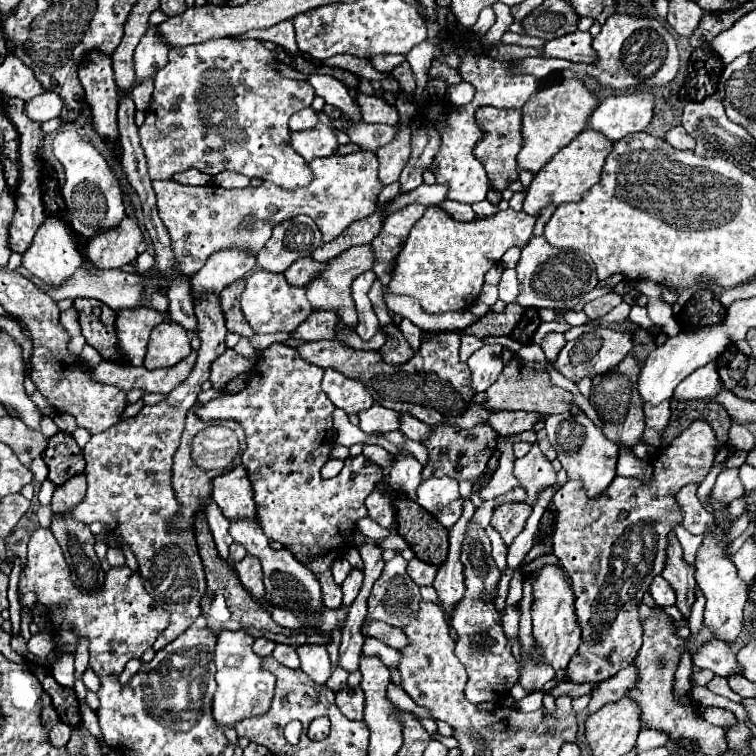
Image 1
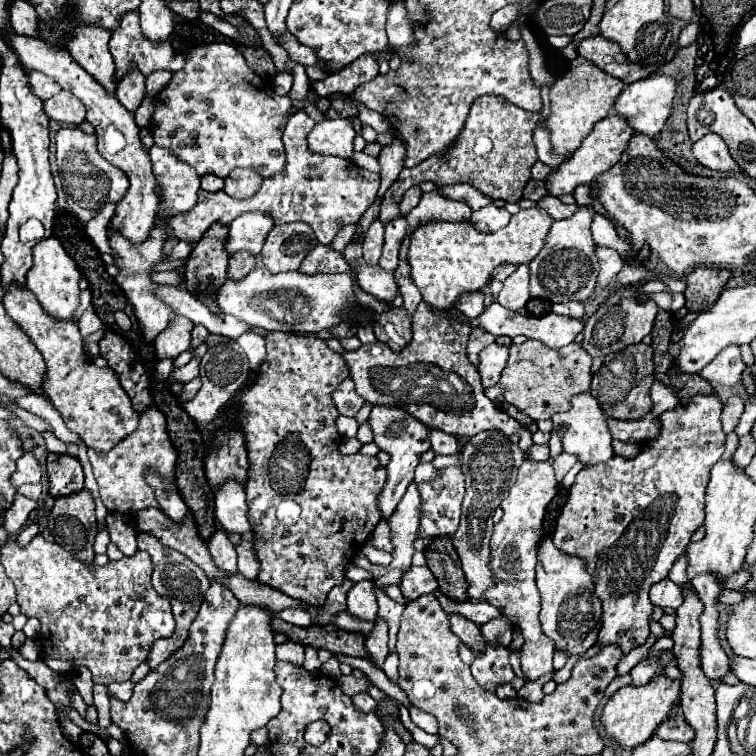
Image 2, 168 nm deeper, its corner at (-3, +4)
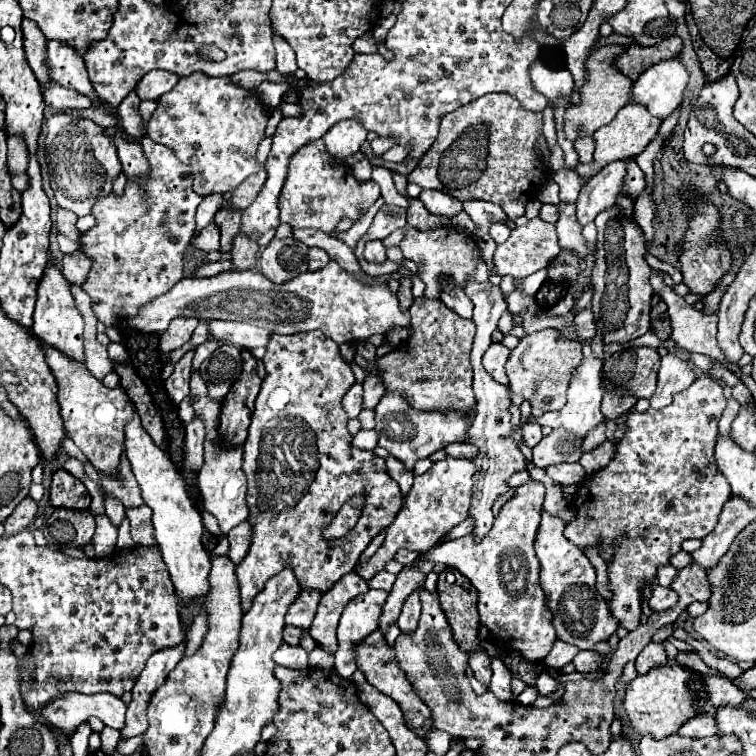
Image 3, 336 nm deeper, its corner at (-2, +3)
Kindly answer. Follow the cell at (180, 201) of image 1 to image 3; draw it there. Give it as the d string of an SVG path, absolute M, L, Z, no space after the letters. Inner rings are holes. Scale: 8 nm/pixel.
M316 140L306 144L290 158L288 178L284 182L278 208L280 220L294 226L294 228L318 228L322 232L332 232L342 218L358 220L380 196L380 188L376 182L360 184L352 176L350 166L340 166L340 162L326 154L326 146ZM334 162L334 166L332 166Z

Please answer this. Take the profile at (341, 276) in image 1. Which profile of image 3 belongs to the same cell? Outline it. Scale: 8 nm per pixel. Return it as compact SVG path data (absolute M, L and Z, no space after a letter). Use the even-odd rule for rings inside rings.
M372 240L366 244L366 250L364 250L364 258L368 262L384 262L386 260L386 248L380 240Z

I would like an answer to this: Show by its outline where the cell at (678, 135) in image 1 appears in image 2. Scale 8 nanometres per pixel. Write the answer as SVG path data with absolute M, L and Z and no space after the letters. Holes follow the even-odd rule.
M707 133L703 139L693 143L691 151L693 151L693 157L701 165L707 165L709 169L715 169L715 171L741 171L739 165L731 159L725 141L715 133Z

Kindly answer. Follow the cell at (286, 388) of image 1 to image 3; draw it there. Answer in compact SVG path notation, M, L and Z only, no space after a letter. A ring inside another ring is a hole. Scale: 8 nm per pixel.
M302 332L292 336L272 334L268 352L264 356L266 378L256 398L256 410L244 444L244 474L248 478L248 522L254 528L252 546L246 558L236 566L236 578L240 588L242 610L250 610L254 596L264 588L266 580L290 566L302 586L318 592L328 592L344 574L352 572L360 554L382 530L386 530L398 510L402 508L402 492L398 484L386 472L386 460L374 452L352 446L352 434L348 432L346 412L342 410L342 394L356 382L352 368L342 360L338 344L326 334ZM356 494L366 496L366 506L356 528L342 540L326 542L322 530L332 522L340 506Z

